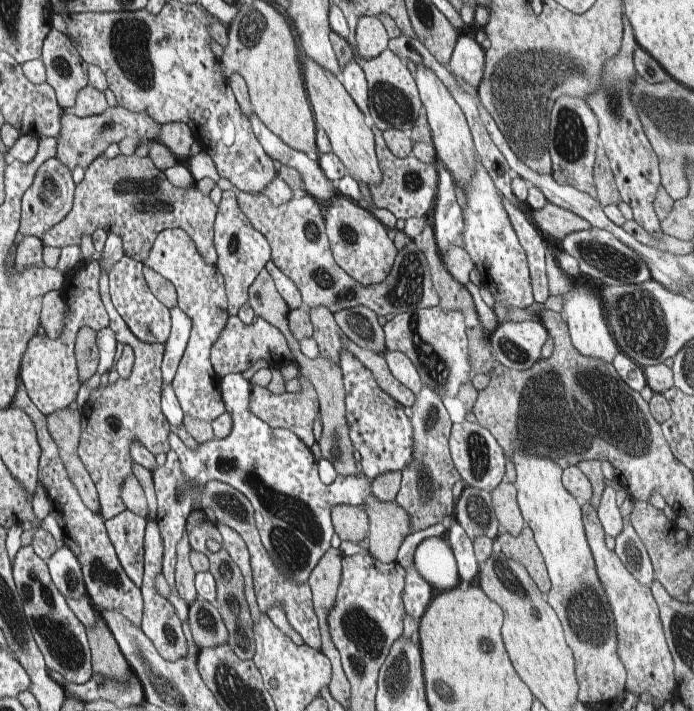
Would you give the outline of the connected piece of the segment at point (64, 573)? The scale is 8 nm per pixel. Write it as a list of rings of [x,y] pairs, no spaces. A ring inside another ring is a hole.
[[[60,544],[47,562],[54,583],[60,588],[62,595],[72,599],[87,597],[81,565],[68,546]]]

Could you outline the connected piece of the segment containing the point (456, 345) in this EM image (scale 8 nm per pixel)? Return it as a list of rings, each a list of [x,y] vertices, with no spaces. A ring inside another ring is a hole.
[[[440,306],[391,316],[383,327],[386,350],[400,351],[406,354],[417,369],[418,375],[421,377],[421,382],[432,388],[440,396],[456,396],[458,386],[464,384],[464,382],[468,382],[470,374],[473,375],[466,330],[465,317],[459,311],[446,313],[441,310]]]

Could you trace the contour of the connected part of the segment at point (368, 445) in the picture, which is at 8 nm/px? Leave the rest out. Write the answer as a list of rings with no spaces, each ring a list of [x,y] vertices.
[[[347,349],[341,353],[339,365],[345,391],[345,418],[353,448],[362,457],[363,474],[370,480],[390,471],[402,471],[414,454],[414,430],[411,420],[402,412],[401,404],[385,394],[372,372]]]

